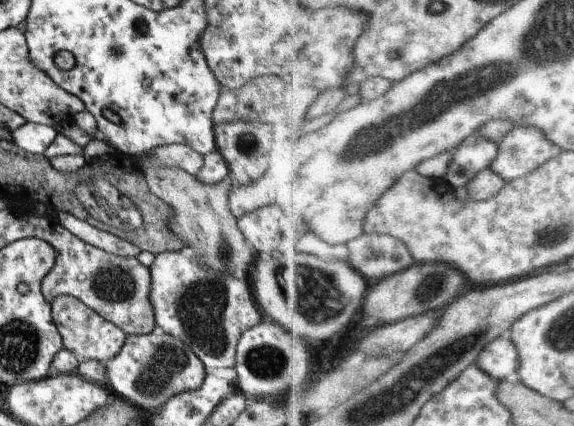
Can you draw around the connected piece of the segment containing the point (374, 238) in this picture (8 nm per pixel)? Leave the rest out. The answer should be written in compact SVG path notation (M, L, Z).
M365 233L346 243L350 264L367 277L387 277L417 263L407 243L391 234Z

